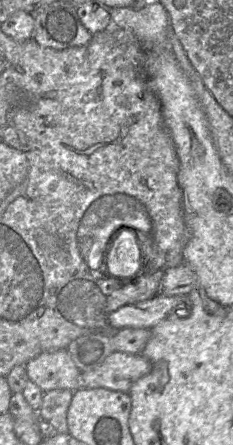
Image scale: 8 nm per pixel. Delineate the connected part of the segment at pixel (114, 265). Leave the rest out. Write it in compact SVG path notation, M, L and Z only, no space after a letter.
M131 232L114 234L107 254L107 268L118 278L131 278L141 268L141 253L136 237Z

